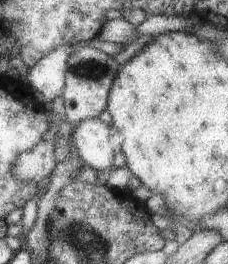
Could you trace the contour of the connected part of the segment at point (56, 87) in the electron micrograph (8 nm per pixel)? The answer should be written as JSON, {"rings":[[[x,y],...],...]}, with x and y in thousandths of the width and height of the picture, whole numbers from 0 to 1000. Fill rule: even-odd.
{"rings":[[[268,170],[259,186],[175,223],[145,254],[123,254],[118,318],[180,360],[197,360],[206,383],[232,383],[276,360],[294,223],[316,193],[320,170]]]}

